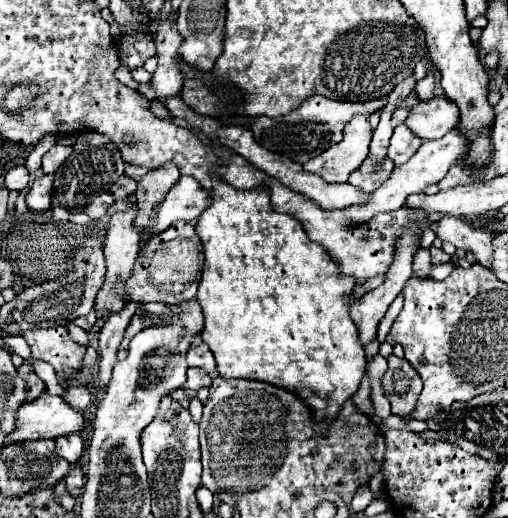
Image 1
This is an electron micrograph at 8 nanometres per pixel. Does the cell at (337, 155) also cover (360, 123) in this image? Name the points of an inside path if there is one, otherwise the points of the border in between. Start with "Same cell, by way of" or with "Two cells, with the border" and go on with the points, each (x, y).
Same cell, by way of (354, 140)

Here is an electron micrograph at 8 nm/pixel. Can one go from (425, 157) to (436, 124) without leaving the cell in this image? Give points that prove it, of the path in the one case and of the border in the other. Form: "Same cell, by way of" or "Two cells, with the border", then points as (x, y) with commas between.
Two cells, with the border (423, 141), (439, 140), (440, 138), (443, 138), (450, 130), (455, 129)

